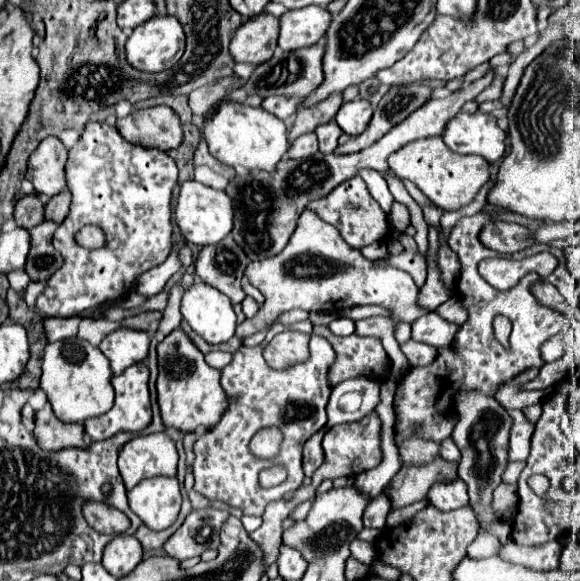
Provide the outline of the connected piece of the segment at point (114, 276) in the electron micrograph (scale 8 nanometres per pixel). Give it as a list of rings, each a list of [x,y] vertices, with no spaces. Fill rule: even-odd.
[[[88,122],[76,146],[72,146],[68,152],[64,172],[68,190],[72,192],[72,204],[66,220],[54,232],[54,248],[62,252],[64,264],[48,278],[44,292],[36,298],[34,312],[42,318],[80,316],[84,310],[96,308],[104,302],[124,300],[136,278],[142,272],[162,264],[172,248],[172,190],[178,182],[178,166],[166,152],[130,144],[114,126],[106,122]],[[84,226],[98,226],[104,232],[106,244],[94,250],[80,246],[76,242],[76,232],[80,232]]]

